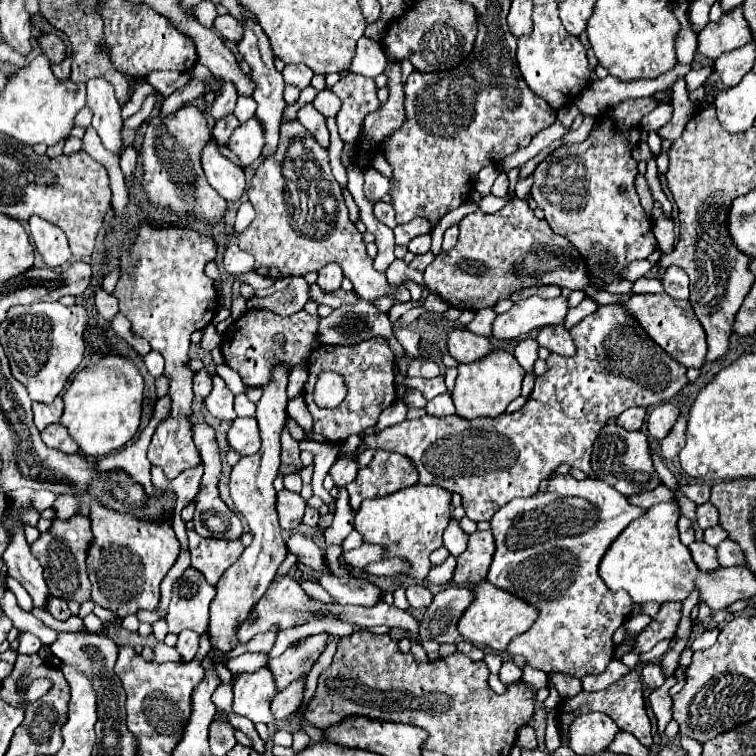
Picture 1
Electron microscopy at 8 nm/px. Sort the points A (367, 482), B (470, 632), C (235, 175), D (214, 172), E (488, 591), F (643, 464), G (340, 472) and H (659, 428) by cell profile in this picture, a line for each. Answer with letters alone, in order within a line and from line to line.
A
B E
C D
F
G
H

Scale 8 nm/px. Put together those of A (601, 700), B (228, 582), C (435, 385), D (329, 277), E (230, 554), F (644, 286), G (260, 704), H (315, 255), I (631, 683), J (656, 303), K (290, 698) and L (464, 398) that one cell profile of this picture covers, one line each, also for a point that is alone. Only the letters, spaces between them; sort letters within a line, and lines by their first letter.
A I
B
C
D
E
F
G
H
J
K
L

